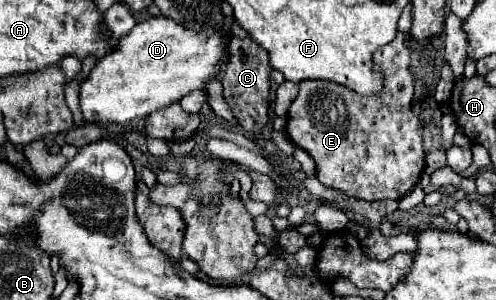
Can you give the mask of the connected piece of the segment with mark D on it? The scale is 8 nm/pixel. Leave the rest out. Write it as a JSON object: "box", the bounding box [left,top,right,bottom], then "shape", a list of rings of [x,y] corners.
{"box":[79,16,225,126],"shape":[[[155,16],[141,24],[135,24],[133,30],[117,42],[115,50],[109,50],[103,58],[97,60],[91,74],[81,82],[79,106],[83,122],[103,126],[127,124],[135,118],[145,118],[153,110],[161,110],[167,104],[179,102],[185,94],[193,90],[205,90],[203,82],[215,76],[215,64],[219,64],[223,58],[223,36],[225,34],[217,30],[193,32],[165,16]]]}

